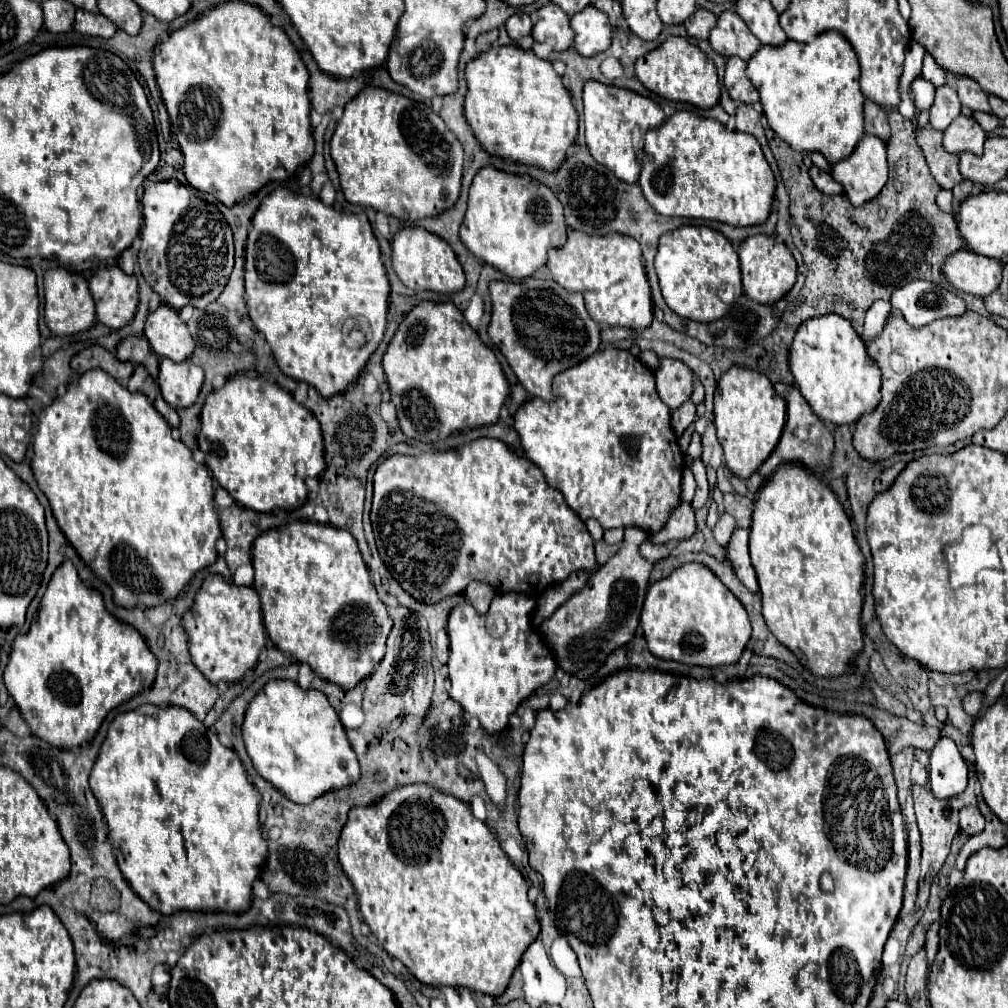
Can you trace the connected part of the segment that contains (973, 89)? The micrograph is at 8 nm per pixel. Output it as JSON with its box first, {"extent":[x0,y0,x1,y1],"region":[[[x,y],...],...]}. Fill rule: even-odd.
{"extent":[955,77,991,113],"region":[[[955,77],[957,83],[957,93],[963,105],[967,105],[973,111],[983,111],[983,113],[991,113],[989,107],[989,93],[985,93],[983,89],[979,89],[979,85],[969,79],[969,77]]]}

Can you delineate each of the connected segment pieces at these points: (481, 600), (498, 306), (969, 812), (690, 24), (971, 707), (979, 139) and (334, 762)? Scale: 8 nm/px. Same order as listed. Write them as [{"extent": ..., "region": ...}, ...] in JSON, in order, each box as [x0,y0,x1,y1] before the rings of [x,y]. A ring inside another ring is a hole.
[{"extent":[465,581,495,615],"region":[[[473,581],[465,591],[465,597],[471,601],[471,605],[475,607],[475,611],[479,615],[486,615],[489,611],[493,595],[495,595],[495,591],[489,585],[483,585],[479,581]]]},{"extent":[489,279,599,401],"region":[[[523,279],[519,283],[493,281],[489,285],[493,315],[489,337],[505,355],[521,385],[545,401],[553,401],[553,377],[591,357],[599,349],[599,325],[589,317],[583,295],[567,291],[549,279]]]},{"extent":[961,805,985,835],"region":[[[975,805],[961,809],[961,831],[963,833],[977,835],[983,831],[983,827],[985,827],[985,819]]]},{"extent":[683,9,717,39],"region":[[[697,9],[683,25],[691,37],[709,39],[709,31],[717,25],[717,15],[707,9]]]},{"extent":[961,691,983,717],"region":[[[975,691],[975,693],[969,693],[967,697],[961,699],[961,705],[963,705],[963,711],[965,711],[967,715],[975,717],[975,715],[979,713],[981,705],[983,705],[983,695],[977,693],[977,691]]]},{"extent":[943,117,987,153],"region":[[[957,117],[945,131],[943,145],[949,153],[983,153],[983,143],[987,139],[987,133],[981,129],[981,125],[973,117]]]},{"extent":[243,681,361,803],"region":[[[269,681],[255,695],[245,713],[243,739],[257,773],[295,803],[311,803],[331,789],[353,785],[361,777],[345,727],[327,697],[313,689],[301,689],[295,681]]]}]

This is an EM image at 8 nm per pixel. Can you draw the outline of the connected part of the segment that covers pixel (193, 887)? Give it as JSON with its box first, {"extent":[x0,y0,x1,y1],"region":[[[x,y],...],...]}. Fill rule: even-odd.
{"extent":[91,705,267,915],"region":[[[141,705],[133,711],[121,713],[117,715],[107,731],[107,737],[101,745],[101,753],[97,757],[97,763],[91,771],[91,791],[97,797],[103,815],[107,819],[107,827],[109,827],[109,837],[111,837],[111,845],[115,849],[115,857],[119,863],[119,869],[123,873],[123,877],[129,881],[131,889],[155,911],[163,913],[163,915],[173,915],[177,911],[223,911],[223,913],[241,913],[247,911],[251,907],[251,899],[253,899],[253,881],[259,879],[261,869],[265,865],[267,859],[267,841],[263,841],[263,833],[261,833],[261,823],[259,823],[259,801],[261,795],[259,791],[253,787],[253,783],[249,781],[241,761],[237,759],[237,753],[231,751],[229,747],[225,747],[219,737],[207,729],[203,723],[199,723],[191,713],[187,713],[187,709],[175,709],[175,707],[167,707],[167,709],[159,709],[153,705]]]}

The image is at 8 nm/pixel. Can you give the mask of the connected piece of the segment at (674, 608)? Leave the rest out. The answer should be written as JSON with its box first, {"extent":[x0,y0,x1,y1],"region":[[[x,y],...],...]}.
{"extent":[641,563,751,667],"region":[[[685,563],[669,577],[649,585],[641,611],[641,629],[655,657],[705,667],[737,663],[751,637],[745,607],[711,569],[699,563]]]}

